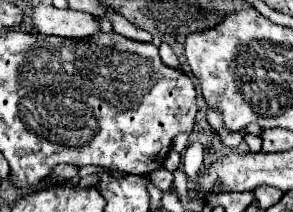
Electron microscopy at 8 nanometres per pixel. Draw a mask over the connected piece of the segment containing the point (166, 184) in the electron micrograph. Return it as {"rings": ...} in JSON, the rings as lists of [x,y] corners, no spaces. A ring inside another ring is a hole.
{"rings":[[[158,168],[154,172],[150,172],[150,178],[152,178],[152,184],[162,192],[162,194],[168,194],[172,192],[172,182],[174,182],[174,176],[172,172],[168,172],[166,168]]]}

